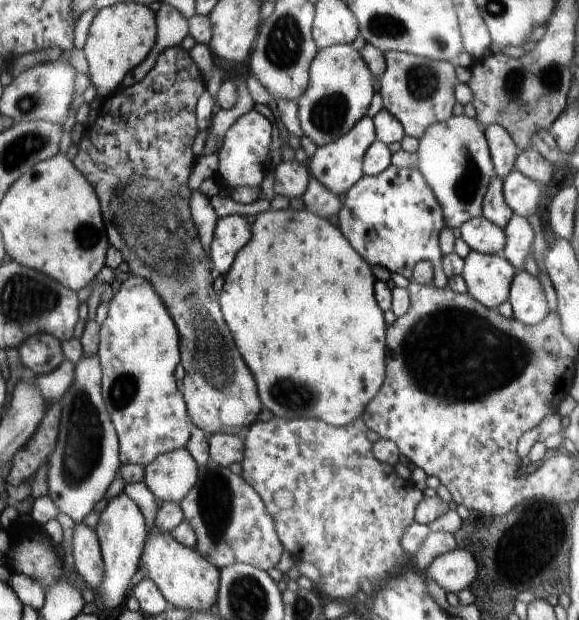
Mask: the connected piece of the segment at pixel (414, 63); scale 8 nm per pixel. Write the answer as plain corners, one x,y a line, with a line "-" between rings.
384,51
383,53
385,61
388,62
387,72
379,77
378,82
379,93
383,98
383,108
401,123
405,136
419,140
433,125
448,121
451,117
451,109
455,105
453,87
457,83
455,69
449,61
436,61
427,57
397,51

